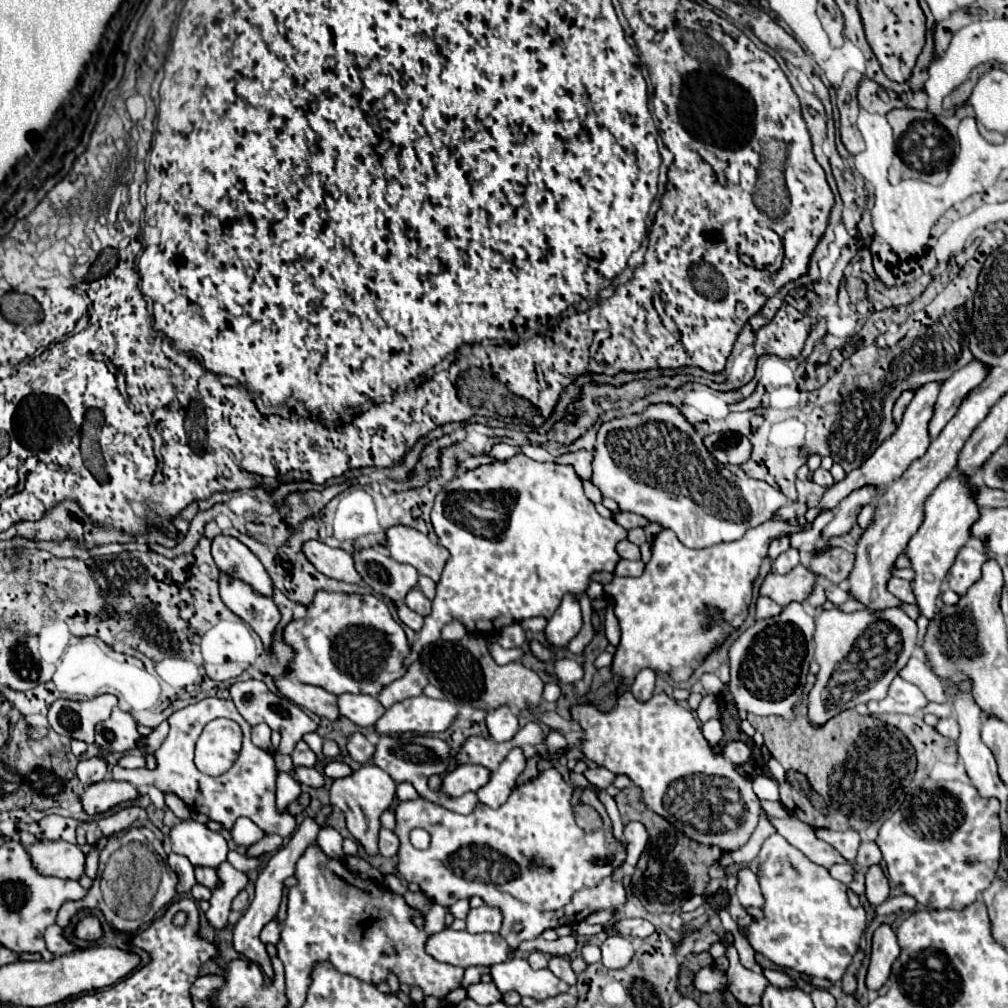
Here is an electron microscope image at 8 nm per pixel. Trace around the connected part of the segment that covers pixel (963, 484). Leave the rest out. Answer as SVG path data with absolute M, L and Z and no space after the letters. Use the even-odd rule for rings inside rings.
M958 473L954 477L944 479L934 489L934 493L928 497L928 501L924 505L924 521L922 521L918 533L910 539L910 543L906 547L906 555L910 557L912 569L916 573L916 577L912 581L912 593L916 597L920 611L928 619L932 619L932 615L936 611L936 599L940 595L940 585L942 585L948 569L952 567L960 547L966 545L966 541L970 539L968 529L980 515L978 505L970 499L970 493L972 493L970 481L960 477Z

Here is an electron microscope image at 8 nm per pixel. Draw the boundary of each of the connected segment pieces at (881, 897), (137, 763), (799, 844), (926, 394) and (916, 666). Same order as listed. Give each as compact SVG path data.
M872 865L866 871L866 897L872 905L880 905L886 901L890 889L888 889L888 879L882 871L880 865Z
M140 753L122 755L120 761L118 761L118 765L124 767L124 769L138 769L138 767L144 767L144 765L146 765L146 759L144 759L144 755L140 755Z
M790 815L784 819L776 819L776 817L768 817L768 819L790 845L800 849L816 865L832 867L834 863L846 863L846 859L832 845L828 845L826 841L820 841L814 835L814 829L810 825L804 825L800 819Z
M944 381L924 383L924 385L916 391L914 399L910 401L910 405L908 405L908 409L906 409L906 413L904 413L904 419L902 419L902 423L896 427L894 435L892 435L890 439L886 439L886 441L874 451L874 455L872 455L868 461L864 461L864 465L862 465L860 469L854 469L852 473L848 473L844 481L834 483L834 487L830 487L830 489L824 493L824 497L820 499L820 505L818 505L816 509L822 509L822 507L834 509L852 489L856 489L856 487L860 487L860 485L868 485L868 483L870 483L870 485L876 485L876 487L880 487L880 489L886 489L886 485L892 483L894 479L898 479L898 477L910 467L912 461L920 459L920 457L928 451L928 445L930 445L928 425L930 425L930 421L932 421L932 417L934 417L934 405L936 405L936 399L938 399L938 395L940 395L940 387L942 387L942 385L944 385Z
M910 657L906 667L900 669L900 677L914 683L926 695L928 701L946 703L946 693L944 693L942 681L928 669L928 665L922 659Z

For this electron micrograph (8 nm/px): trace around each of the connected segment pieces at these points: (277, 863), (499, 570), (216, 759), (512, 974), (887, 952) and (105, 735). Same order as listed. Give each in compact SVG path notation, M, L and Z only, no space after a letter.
M304 817L304 821L298 825L298 831L294 831L292 839L288 841L288 845L284 845L282 849L278 849L274 853L274 857L266 863L266 867L262 869L262 873L258 875L258 881L256 881L256 895L254 895L254 901L250 903L248 911L242 915L242 919L234 925L234 949L242 955L246 955L250 961L258 963L264 971L264 975L272 981L274 979L274 971L272 971L272 963L270 963L270 957L266 953L266 945L260 941L260 931L262 927L278 913L278 907L280 907L280 901L282 901L282 889L284 889L284 879L286 877L292 877L296 873L296 863L298 859L306 853L308 847L312 845L318 845L316 843L316 837L318 837L318 831L320 831L320 825L316 823L314 817Z
M518 453L506 461L470 469L452 479L446 489L448 491L438 495L430 521L440 545L448 549L450 559L436 587L438 593L432 601L432 613L424 617L424 627L420 631L422 645L434 643L442 627L452 619L462 621L470 633L498 633L504 625L538 615L550 619L564 593L580 597L594 571L612 573L616 561L620 561L614 547L626 537L626 529L598 515L572 465L540 463Z
M214 719L210 721L198 743L196 743L196 757L194 763L198 771L218 777L226 773L242 749L242 729L232 719Z
M516 957L492 965L490 975L500 993L516 991L534 999L550 999L570 989L570 985L558 979L550 969L532 969L526 959Z
M882 925L876 929L872 939L872 957L866 975L868 991L878 991L890 977L890 967L900 955L900 947L896 943L896 933L890 925Z
M118 707L96 729L96 743L104 751L124 753L128 749L136 749L138 739L140 733L136 731L136 721L132 719L130 713L124 713Z

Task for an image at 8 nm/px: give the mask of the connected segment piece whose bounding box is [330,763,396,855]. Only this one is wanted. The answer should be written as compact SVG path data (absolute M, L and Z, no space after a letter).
M366 763L360 769L356 769L352 775L334 779L330 787L330 803L338 807L346 815L346 825L352 837L366 849L368 855L378 855L378 831L380 831L380 815L392 805L396 793L396 783L388 773L384 773L380 767Z

